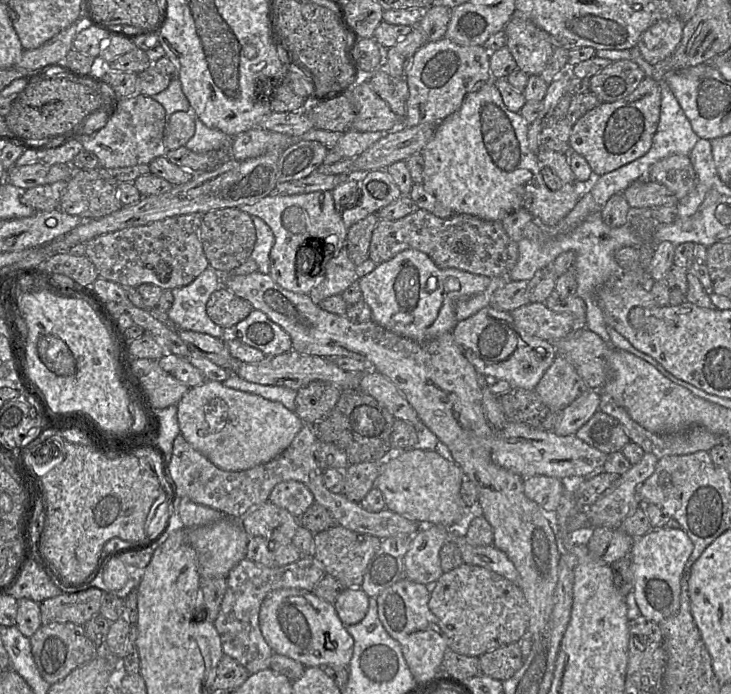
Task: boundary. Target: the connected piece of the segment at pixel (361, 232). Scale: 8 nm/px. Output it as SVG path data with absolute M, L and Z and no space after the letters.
M373 213L347 229L346 250L355 266L369 258L371 236L378 220L377 214Z

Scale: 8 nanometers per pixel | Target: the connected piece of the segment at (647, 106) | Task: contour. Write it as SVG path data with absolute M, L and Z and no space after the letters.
M646 77L627 97L615 102L602 102L580 117L572 126L570 151L585 158L595 177L612 172L650 150L660 112L660 86L653 78Z

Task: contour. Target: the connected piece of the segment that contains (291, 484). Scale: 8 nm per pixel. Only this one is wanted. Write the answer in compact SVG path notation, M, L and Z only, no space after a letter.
M295 480L278 483L272 489L269 501L297 518L315 502L311 491L302 482Z

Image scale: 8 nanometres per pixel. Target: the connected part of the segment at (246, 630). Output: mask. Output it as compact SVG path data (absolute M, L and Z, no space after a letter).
M302 556L298 561L269 568L249 559L241 560L227 577L227 591L214 626L220 636L225 655L243 665L250 674L270 668L273 650L264 639L259 623L260 608L265 598L280 589L301 589L313 592L325 571L314 557Z

